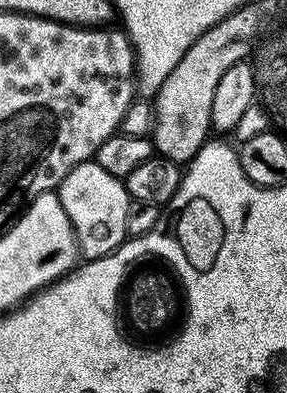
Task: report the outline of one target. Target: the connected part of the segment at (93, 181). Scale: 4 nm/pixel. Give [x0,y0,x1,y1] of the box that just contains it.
[59,162,131,261]

